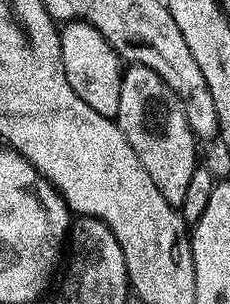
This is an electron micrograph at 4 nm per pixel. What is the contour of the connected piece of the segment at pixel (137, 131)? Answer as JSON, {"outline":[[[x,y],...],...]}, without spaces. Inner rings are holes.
{"outline":[[[128,66],[121,85],[121,109],[117,116],[119,128],[125,133],[129,145],[141,157],[141,165],[149,169],[153,185],[161,189],[165,201],[182,208],[185,193],[193,182],[193,173],[201,159],[195,152],[197,138],[190,129],[186,113],[169,85],[149,67]]]}

